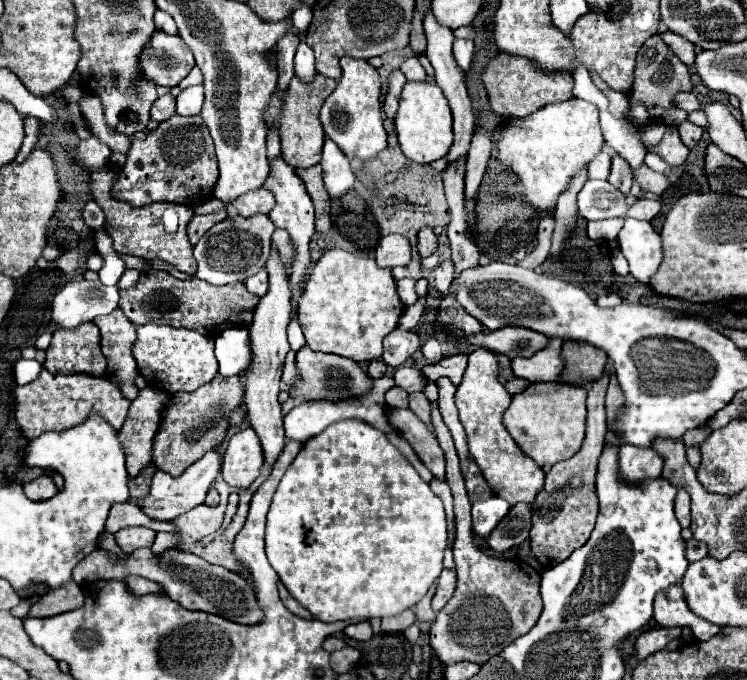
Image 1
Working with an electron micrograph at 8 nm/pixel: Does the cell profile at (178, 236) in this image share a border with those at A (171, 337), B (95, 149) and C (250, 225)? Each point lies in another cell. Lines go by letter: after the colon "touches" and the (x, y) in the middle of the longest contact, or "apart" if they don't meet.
A: apart
B: touches (98, 168)
C: touches (195, 260)

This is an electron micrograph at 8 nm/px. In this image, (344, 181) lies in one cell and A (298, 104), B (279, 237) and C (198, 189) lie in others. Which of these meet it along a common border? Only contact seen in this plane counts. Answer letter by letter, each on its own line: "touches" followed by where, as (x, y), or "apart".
A: touches (321, 150)
B: apart
C: apart

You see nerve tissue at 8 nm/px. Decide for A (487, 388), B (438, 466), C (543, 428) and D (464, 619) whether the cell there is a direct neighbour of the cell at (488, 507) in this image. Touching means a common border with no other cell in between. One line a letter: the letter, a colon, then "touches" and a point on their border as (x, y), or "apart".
A: touches (504, 499)
B: apart
C: apart
D: touches (471, 518)

